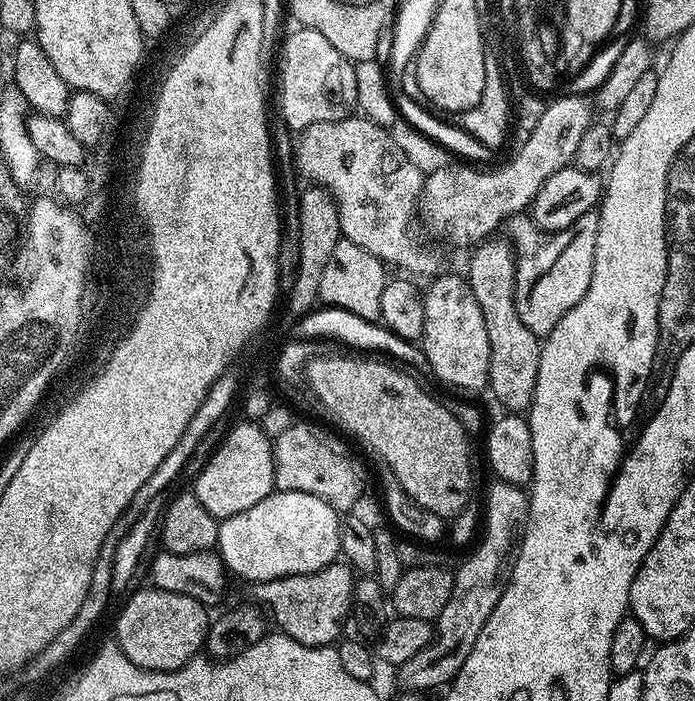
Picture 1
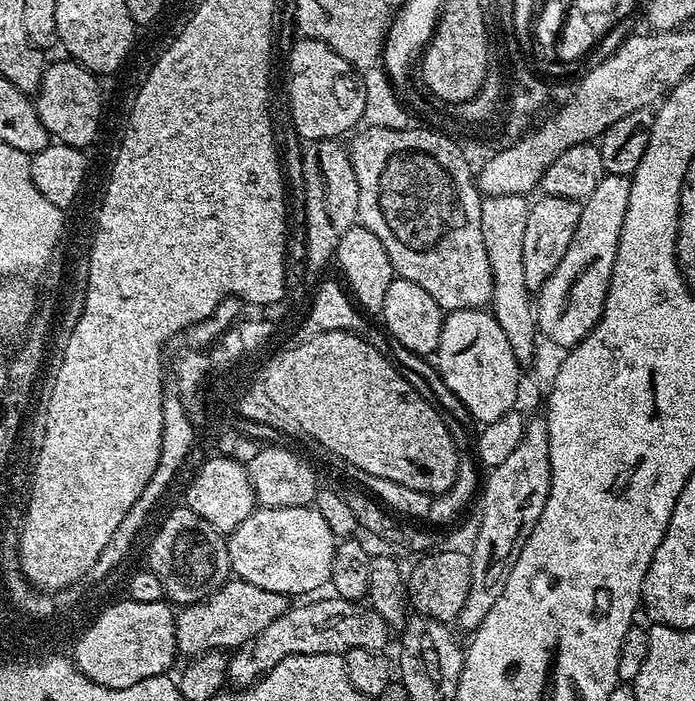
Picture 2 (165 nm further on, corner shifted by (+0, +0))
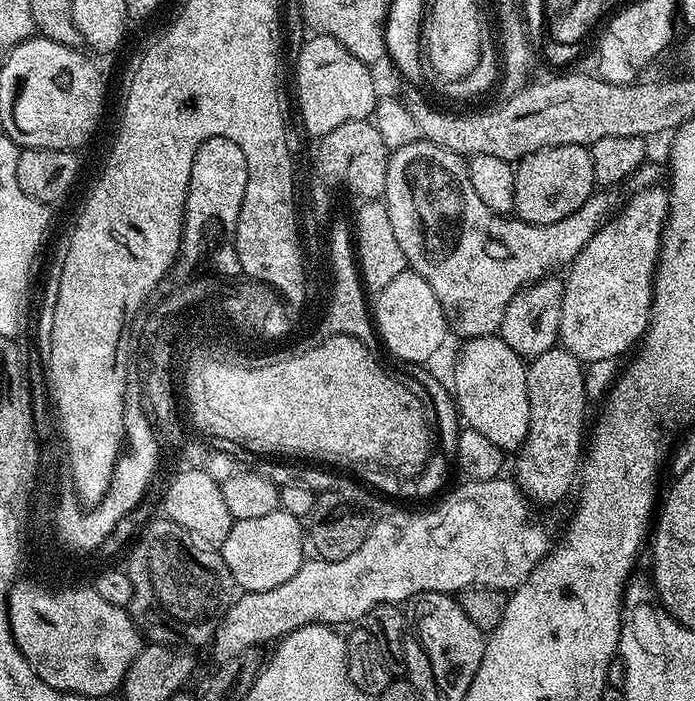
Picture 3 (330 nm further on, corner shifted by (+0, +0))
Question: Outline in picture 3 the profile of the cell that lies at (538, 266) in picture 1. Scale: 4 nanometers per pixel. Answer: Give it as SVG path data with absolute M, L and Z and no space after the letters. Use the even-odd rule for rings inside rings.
M653 186L642 188L631 193L633 196L624 204L624 209L617 211L610 219L602 225L586 242L583 250L576 255L570 267L567 269L568 276L564 280L564 297L562 298L562 322L560 323L559 343L562 347L585 365L603 360L619 361L623 352L631 353L644 339L644 333L647 332L649 324L652 323L652 278L656 275L656 262L660 259L660 235L664 233L664 223L668 220L668 193L663 187Z

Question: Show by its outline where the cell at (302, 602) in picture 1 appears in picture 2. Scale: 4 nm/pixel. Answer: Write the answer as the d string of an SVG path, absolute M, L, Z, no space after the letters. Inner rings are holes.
M229 578L205 600L185 604L176 612L176 651L181 657L191 658L203 652L241 648L250 638L262 634L289 607L287 596L262 590L239 578Z

